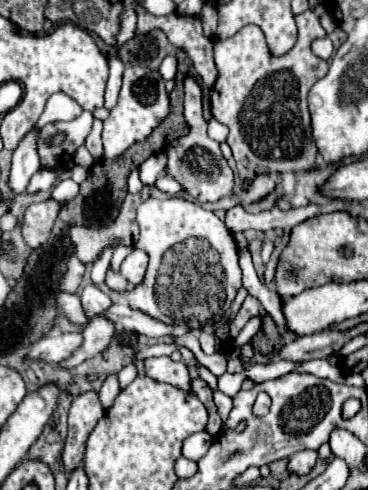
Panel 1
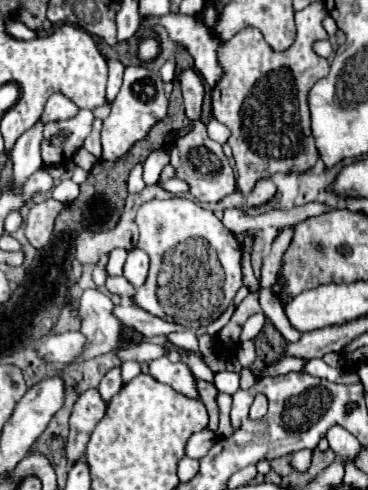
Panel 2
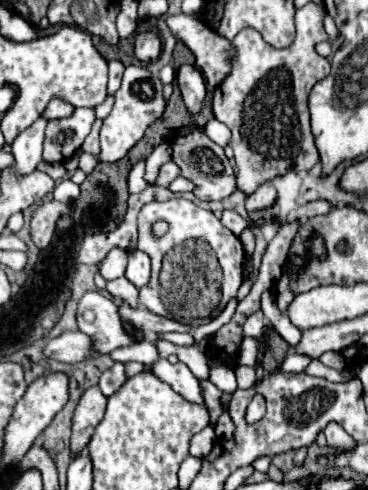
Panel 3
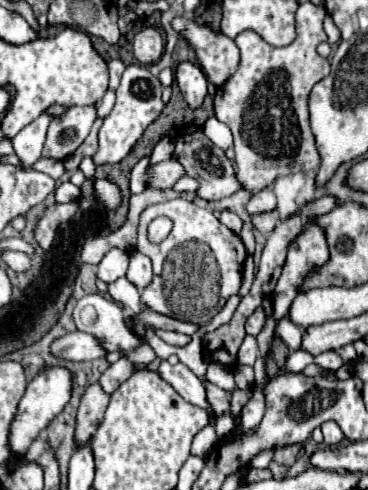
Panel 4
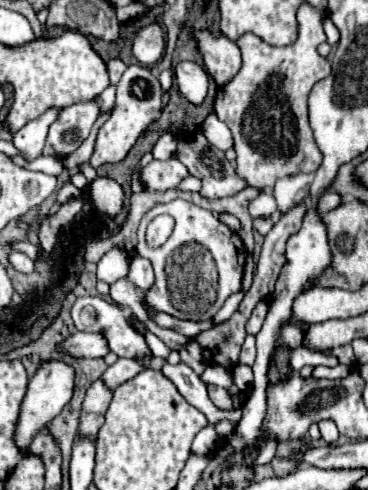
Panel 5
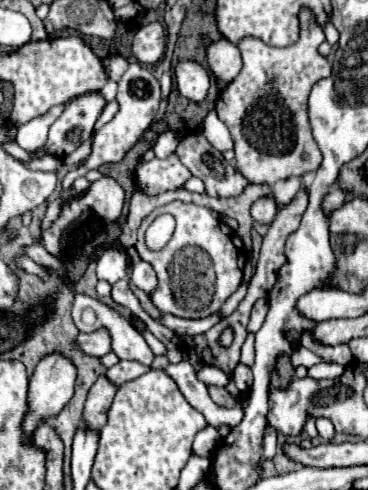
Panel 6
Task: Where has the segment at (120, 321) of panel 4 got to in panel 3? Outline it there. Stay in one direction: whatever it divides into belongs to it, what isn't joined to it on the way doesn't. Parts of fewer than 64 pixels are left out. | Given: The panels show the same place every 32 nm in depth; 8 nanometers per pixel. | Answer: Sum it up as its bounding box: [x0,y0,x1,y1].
[76,292,136,354]

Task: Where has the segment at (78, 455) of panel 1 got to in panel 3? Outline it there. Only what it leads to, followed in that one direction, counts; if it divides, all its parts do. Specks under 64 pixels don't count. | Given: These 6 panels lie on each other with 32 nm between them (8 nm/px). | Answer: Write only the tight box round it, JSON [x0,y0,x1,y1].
[70,386,108,454]

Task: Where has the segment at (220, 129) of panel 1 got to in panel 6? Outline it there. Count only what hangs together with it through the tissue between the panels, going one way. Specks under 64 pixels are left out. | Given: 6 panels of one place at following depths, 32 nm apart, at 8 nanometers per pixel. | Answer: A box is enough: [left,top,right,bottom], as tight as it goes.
[200,110,232,152]

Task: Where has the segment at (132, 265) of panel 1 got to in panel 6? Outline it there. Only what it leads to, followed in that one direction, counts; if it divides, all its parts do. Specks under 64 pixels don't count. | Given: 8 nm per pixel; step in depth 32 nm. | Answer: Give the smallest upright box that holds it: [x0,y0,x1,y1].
[130,262,156,294]

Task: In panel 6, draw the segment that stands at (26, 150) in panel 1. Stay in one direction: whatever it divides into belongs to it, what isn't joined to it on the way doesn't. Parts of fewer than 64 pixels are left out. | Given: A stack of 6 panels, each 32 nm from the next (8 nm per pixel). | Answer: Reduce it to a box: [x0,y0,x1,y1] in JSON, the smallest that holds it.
[16,104,66,152]

